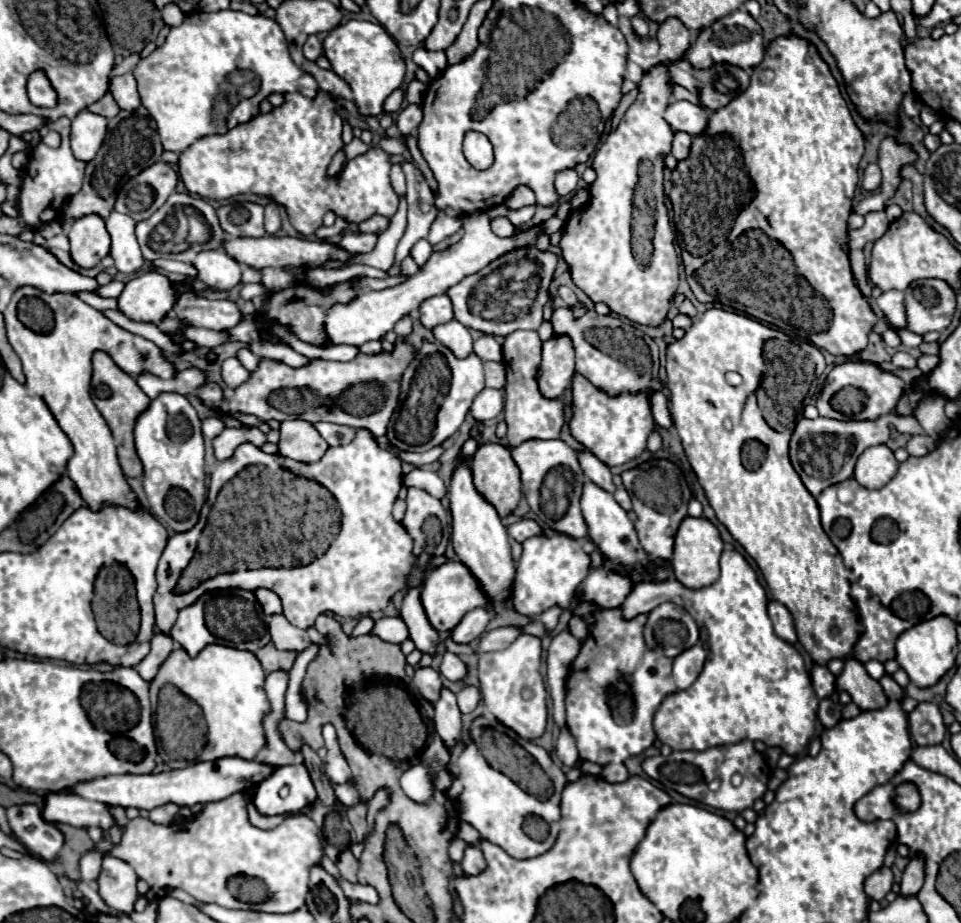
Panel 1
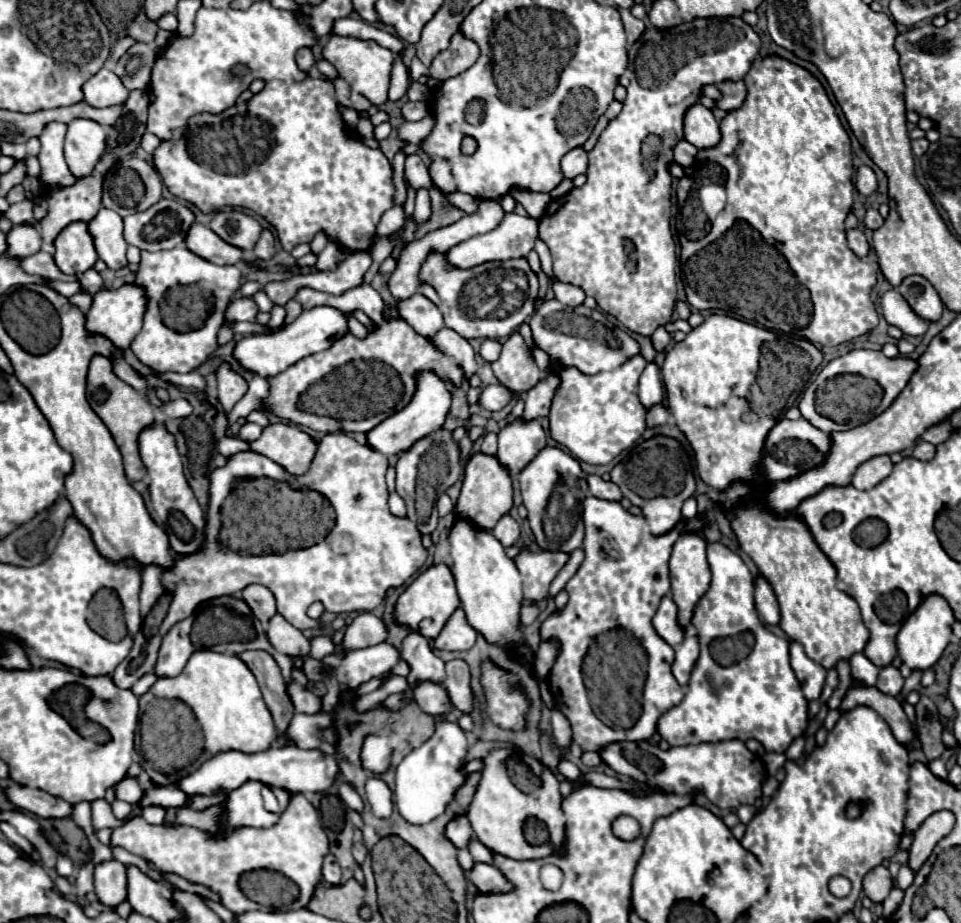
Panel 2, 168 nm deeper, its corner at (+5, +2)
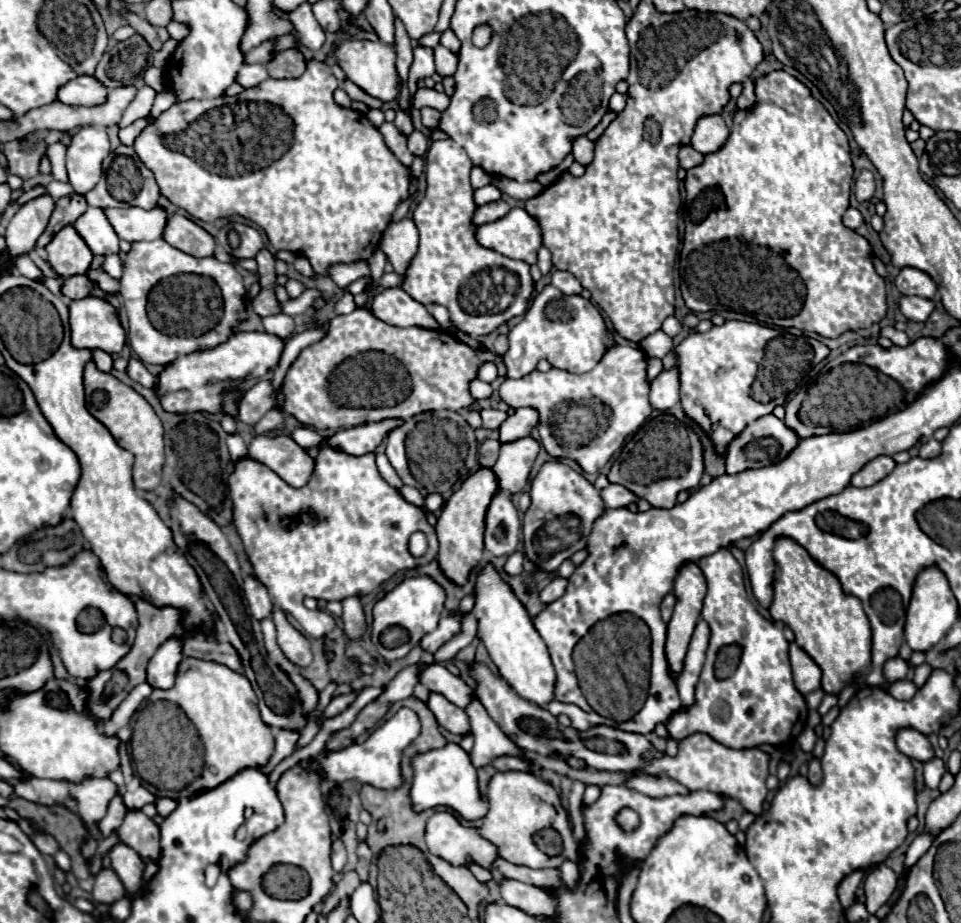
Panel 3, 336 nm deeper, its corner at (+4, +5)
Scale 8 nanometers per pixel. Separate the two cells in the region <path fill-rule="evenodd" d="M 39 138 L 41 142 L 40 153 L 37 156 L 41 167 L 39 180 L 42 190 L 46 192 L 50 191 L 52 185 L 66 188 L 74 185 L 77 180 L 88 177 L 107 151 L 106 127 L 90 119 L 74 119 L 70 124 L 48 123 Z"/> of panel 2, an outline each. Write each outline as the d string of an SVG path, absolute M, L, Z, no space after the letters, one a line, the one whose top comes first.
M90 119L67 124L64 154L70 173L77 180L88 177L107 151L106 127Z
M60 122L48 123L39 136L40 153L37 158L41 167L39 176L42 190L50 191L50 186L61 185L66 188L74 185L77 179L70 173L65 161L64 145L67 124Z

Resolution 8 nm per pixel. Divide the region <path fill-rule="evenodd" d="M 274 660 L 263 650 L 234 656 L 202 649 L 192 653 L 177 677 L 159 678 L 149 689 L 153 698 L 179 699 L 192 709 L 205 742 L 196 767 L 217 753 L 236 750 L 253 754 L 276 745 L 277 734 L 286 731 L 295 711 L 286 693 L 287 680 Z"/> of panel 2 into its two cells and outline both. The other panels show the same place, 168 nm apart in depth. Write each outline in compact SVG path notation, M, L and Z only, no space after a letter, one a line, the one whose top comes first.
M209 649L195 651L177 677L159 678L149 690L153 698L179 699L192 709L205 742L196 767L217 753L236 750L253 754L276 745L278 732L260 686L246 664L234 655Z
M250 650L235 654L250 672L260 686L266 708L272 714L277 732L286 731L292 716L295 714L292 701L286 693L286 679L282 677L280 667L270 653L263 650Z

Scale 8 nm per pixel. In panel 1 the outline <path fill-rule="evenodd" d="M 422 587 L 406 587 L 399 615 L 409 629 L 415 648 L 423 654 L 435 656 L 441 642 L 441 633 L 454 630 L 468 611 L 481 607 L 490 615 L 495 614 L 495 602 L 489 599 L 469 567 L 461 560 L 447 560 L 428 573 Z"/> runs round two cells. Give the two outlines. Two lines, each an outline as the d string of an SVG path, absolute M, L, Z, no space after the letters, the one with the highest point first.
M447 560L440 567L430 570L428 574L422 584L421 601L425 608L425 614L431 625L433 625L434 630L440 633L454 630L464 615L468 611L476 609L476 607L485 609L490 615L496 613L495 602L489 599L483 587L479 585L475 575L461 560Z
M406 587L399 615L409 629L409 637L415 643L415 648L423 654L435 656L441 642L441 633L434 630L425 614L421 601L422 587Z

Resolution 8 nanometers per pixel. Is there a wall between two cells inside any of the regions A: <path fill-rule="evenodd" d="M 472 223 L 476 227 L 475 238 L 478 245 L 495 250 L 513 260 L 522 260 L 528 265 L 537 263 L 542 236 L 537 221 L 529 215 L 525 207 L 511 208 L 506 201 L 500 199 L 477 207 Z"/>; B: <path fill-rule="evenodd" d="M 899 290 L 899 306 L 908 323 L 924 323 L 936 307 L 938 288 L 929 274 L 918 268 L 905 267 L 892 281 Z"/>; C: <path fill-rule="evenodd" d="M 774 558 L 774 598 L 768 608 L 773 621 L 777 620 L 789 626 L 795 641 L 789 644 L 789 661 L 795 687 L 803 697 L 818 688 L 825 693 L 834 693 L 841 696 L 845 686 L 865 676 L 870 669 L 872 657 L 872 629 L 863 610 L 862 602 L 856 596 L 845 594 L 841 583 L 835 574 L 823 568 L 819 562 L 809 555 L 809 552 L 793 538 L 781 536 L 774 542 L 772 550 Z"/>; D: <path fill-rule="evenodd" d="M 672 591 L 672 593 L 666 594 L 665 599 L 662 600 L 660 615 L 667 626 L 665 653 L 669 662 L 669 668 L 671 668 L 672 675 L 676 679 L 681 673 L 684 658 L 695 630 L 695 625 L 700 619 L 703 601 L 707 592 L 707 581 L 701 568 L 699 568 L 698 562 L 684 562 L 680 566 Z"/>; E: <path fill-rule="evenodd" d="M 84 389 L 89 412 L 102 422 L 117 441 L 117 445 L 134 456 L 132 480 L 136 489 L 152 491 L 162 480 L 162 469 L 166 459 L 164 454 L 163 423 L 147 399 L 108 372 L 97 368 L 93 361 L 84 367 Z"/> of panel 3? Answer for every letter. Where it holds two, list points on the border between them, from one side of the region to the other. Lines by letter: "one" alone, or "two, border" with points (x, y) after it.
A: two, border (511, 208), (503, 217), (476, 227)
B: two, border (899, 296), (902, 294), (919, 295), (935, 300)
C: two, border (795, 641), (820, 668), (821, 687)
D: two, border (673, 592), (675, 602), (670, 620), (666, 625)
E: one

